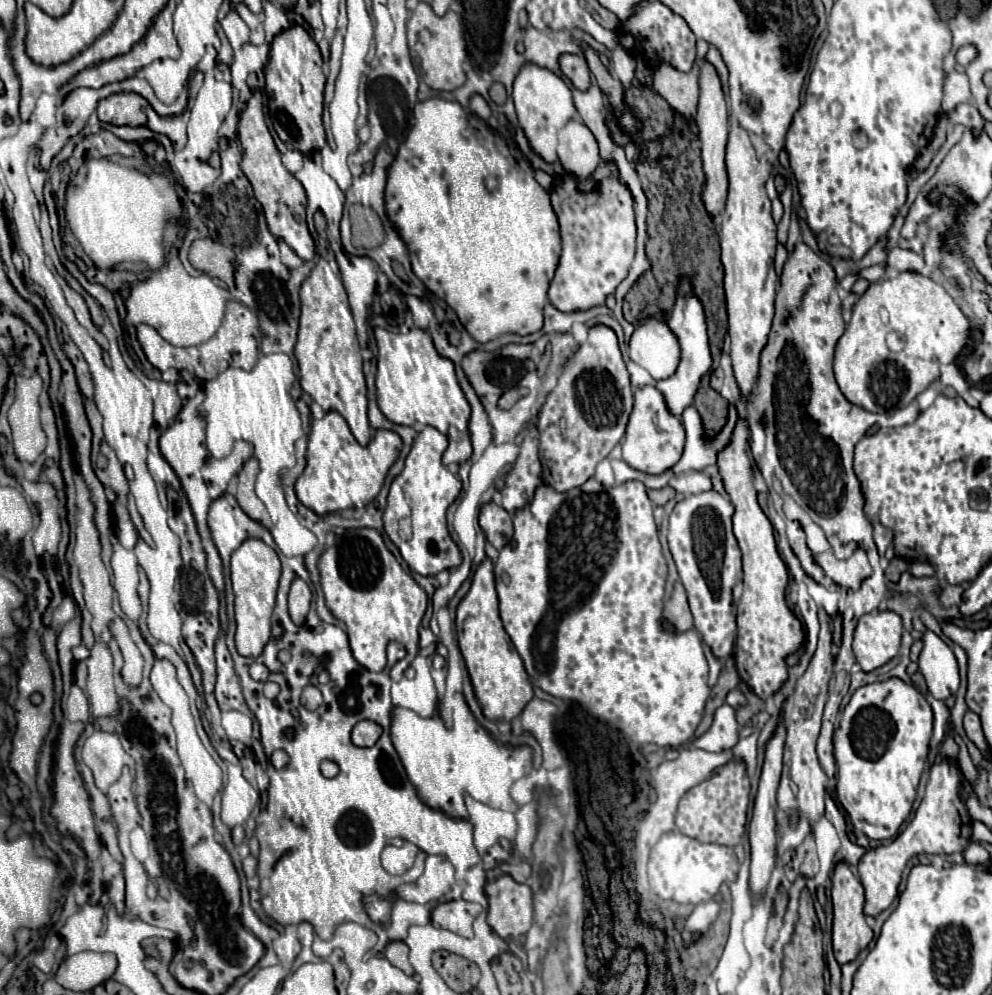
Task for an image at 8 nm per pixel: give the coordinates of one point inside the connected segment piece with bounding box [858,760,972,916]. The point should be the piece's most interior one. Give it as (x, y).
(941, 825)

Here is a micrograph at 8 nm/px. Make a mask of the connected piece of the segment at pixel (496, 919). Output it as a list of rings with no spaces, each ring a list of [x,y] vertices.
[[[502,874],[486,884],[486,896],[488,924],[500,938],[510,942],[528,932],[534,920],[534,894],[528,884],[518,884],[512,876]]]

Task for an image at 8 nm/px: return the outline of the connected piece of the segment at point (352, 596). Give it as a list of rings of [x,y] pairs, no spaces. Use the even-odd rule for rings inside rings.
[[[350,528],[344,536],[338,538],[338,542],[330,548],[326,548],[318,560],[320,570],[320,584],[326,600],[326,608],[348,626],[348,640],[352,654],[360,666],[364,666],[370,672],[378,672],[384,668],[387,661],[386,646],[388,642],[396,640],[406,648],[406,656],[394,664],[390,670],[392,682],[398,682],[404,674],[404,670],[410,666],[414,656],[418,654],[418,628],[422,622],[422,616],[428,606],[426,592],[414,582],[410,574],[406,574],[400,566],[400,562],[392,556],[392,552],[386,548],[382,536],[374,528]]]

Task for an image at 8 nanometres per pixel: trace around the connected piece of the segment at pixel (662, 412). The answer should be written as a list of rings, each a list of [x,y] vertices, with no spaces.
[[[644,386],[636,392],[634,410],[630,414],[622,448],[624,448],[622,460],[628,466],[646,474],[662,474],[680,460],[684,448],[684,426],[676,416],[668,412],[664,396],[654,386]]]

